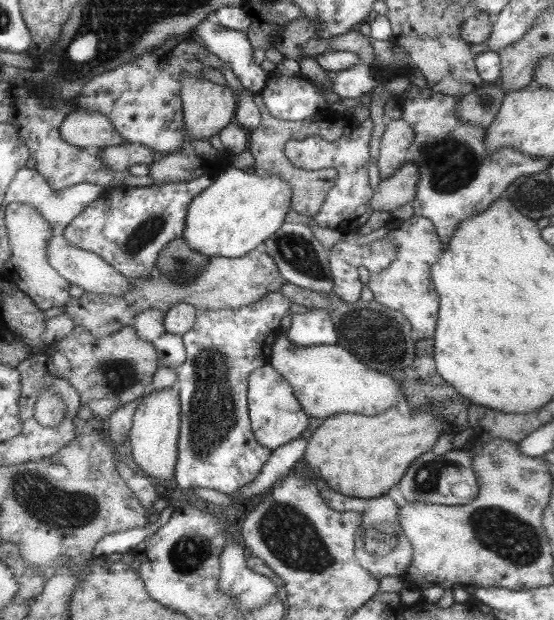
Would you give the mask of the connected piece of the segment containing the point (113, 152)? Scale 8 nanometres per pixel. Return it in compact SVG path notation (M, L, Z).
M125 142L120 146L103 147L101 160L118 174L126 173L133 165L151 166L155 152L143 144Z

